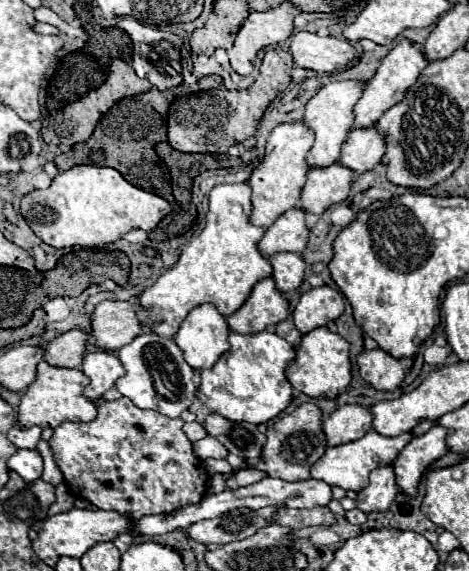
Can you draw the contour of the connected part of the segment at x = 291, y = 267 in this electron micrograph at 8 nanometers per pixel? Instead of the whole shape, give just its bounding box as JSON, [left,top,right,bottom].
[269,253,305,295]

